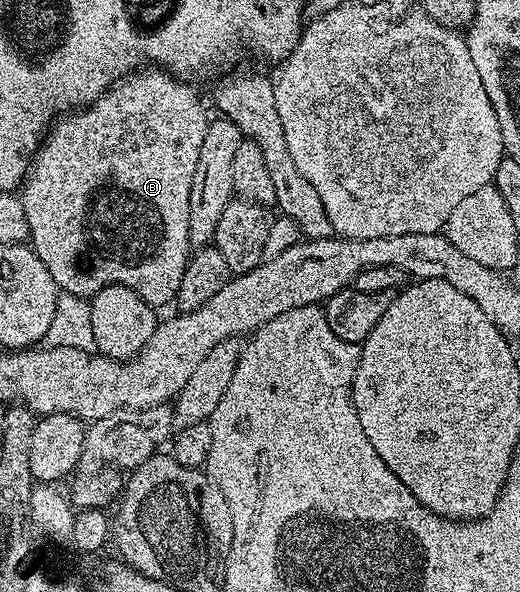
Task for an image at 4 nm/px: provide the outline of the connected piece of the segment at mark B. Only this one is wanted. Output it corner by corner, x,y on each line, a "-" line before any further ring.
146,66
141,70
131,71
121,80
111,83
100,98
63,115
45,133
44,143
35,152
30,162
30,171
21,185
20,199
24,206
24,214
28,218
29,243
40,258
40,262
48,266
48,274
52,274
52,278
62,292
70,292
73,296
93,298
104,286
123,284
136,290
136,294
140,294
144,302
148,302
151,306
159,306
158,304
166,303
169,305
180,290
180,278
184,278
186,261
189,260
192,251
190,227
188,226
192,174
196,174
196,162
200,159
200,145
204,142
208,123
206,108
202,105
197,90
182,80
185,79
158,66

